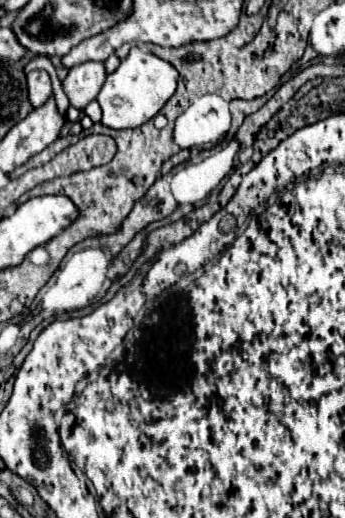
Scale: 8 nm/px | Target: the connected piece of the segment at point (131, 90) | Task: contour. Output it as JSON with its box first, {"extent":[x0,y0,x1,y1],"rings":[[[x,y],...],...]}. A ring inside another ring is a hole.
{"extent":[97,47,179,129],"rings":[[[131,47],[129,55],[121,61],[117,71],[107,75],[97,95],[97,101],[103,111],[101,123],[113,129],[131,129],[147,123],[161,111],[167,99],[175,93],[177,81],[179,81],[179,71],[171,63],[159,59],[153,53],[147,51],[143,53],[139,47]]]}

